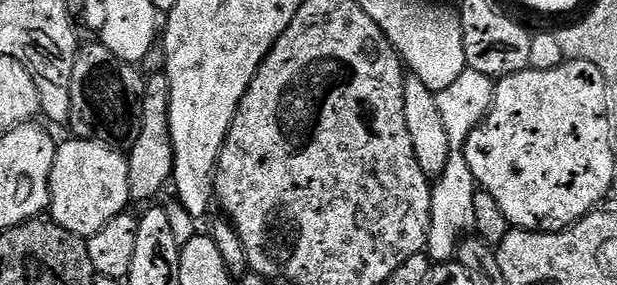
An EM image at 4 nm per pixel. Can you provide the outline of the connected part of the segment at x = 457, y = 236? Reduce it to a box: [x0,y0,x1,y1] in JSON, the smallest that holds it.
[425,68,496,264]

